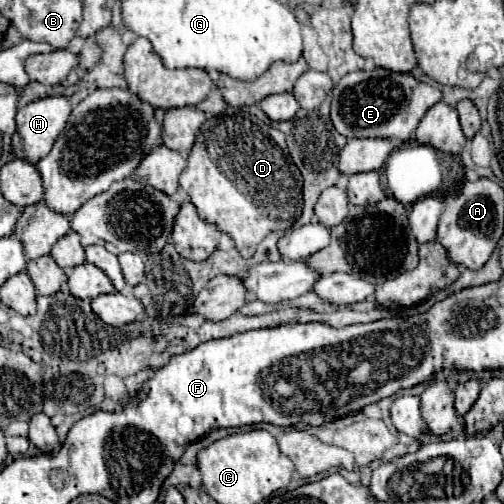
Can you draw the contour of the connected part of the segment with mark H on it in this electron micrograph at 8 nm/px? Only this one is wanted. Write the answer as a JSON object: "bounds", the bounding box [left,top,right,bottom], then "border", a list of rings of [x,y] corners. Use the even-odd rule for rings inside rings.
{"bounds":[13,96,71,164],"border":[[[53,96],[31,102],[17,110],[17,134],[13,142],[19,142],[17,158],[37,164],[45,158],[65,128],[71,114],[69,98]]]}

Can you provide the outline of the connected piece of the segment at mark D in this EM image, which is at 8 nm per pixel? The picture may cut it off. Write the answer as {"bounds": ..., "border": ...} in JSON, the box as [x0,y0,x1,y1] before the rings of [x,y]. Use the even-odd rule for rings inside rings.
{"bounds":[179,112,303,258],"border":[[[233,112],[233,114],[219,114],[209,116],[201,130],[197,132],[197,142],[189,152],[187,168],[181,172],[179,178],[181,188],[189,194],[191,202],[195,204],[199,216],[203,216],[207,222],[213,222],[229,234],[235,240],[237,250],[243,258],[251,258],[255,254],[257,244],[269,234],[269,232],[281,232],[295,224],[295,220],[301,216],[303,198],[301,198],[301,172],[293,164],[287,146],[285,136],[259,120],[257,116],[249,112]]]}

